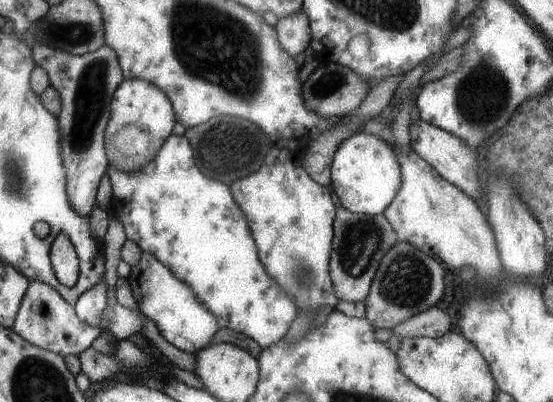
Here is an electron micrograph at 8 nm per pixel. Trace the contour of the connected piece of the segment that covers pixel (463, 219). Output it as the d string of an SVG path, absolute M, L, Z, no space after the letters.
M379 114L368 119L360 132L387 141L388 145L395 149L396 157L399 157L403 181L395 199L382 213L395 228L399 239L415 245L432 257L440 257L450 267L474 267L476 277L486 283L502 279L502 273L505 271L499 248L494 241L495 233L492 233L490 225L486 223L486 217L482 215L474 199L459 186L454 187L442 174L436 173L436 169L428 165L428 161L424 161L414 149L410 149L408 153L396 149L394 145L399 143L393 132L394 127L393 121L384 121Z

